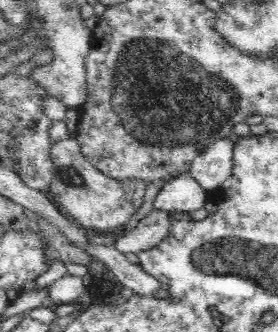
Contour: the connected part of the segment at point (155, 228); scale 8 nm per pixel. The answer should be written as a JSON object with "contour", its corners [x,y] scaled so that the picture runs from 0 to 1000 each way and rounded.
{"contour":[[[547,627],[496,678],[453,705],[432,708],[414,744],[446,765],[504,759],[554,747],[590,723],[619,687],[615,642],[597,633]]]}

